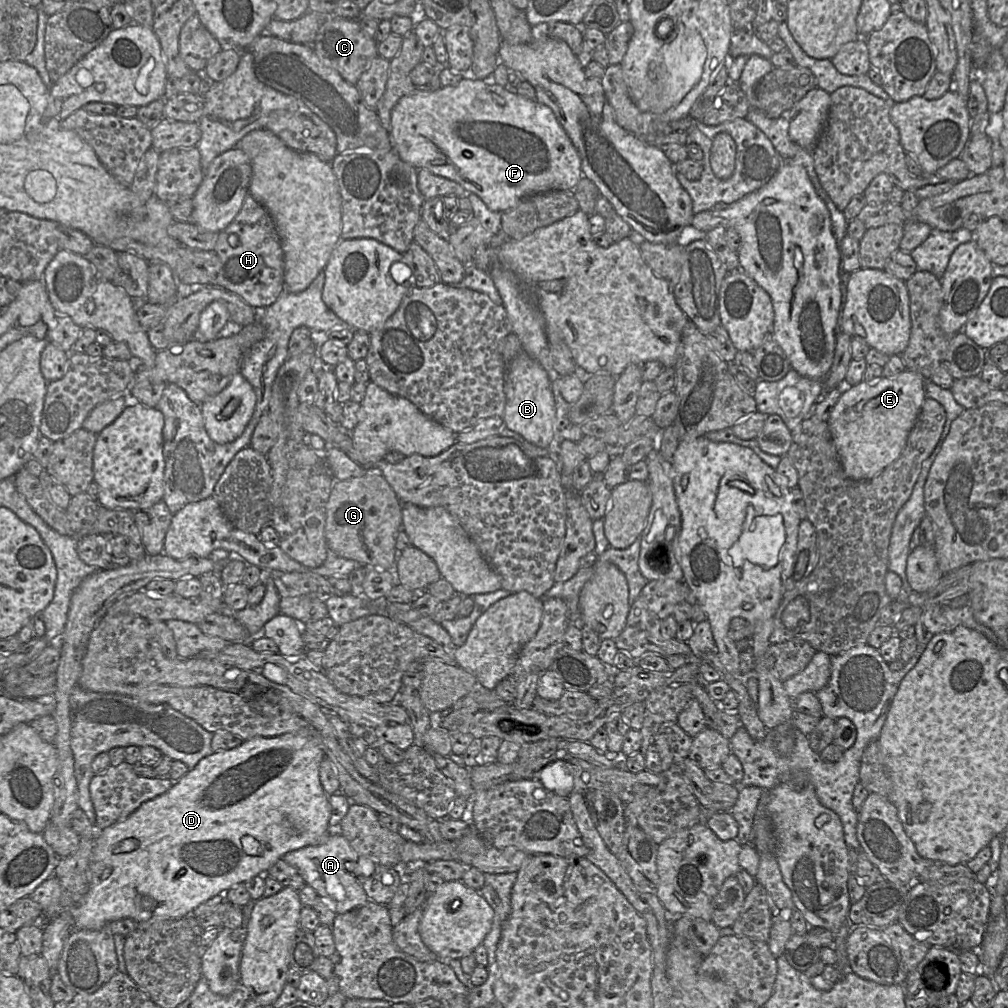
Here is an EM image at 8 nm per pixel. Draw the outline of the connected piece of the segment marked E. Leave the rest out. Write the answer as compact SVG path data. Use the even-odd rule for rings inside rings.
M905 370L893 378L881 377L874 383L862 380L855 386L846 386L827 422L847 477L857 481L871 479L899 458L926 398L926 381L930 380L925 380L917 372Z

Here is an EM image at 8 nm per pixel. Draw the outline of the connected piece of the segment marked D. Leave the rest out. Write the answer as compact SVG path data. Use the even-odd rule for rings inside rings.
M286 733L276 737L253 737L231 750L216 751L202 758L197 765L190 769L183 777L174 782L165 793L145 801L125 819L118 821L101 831L97 831L88 868L89 890L84 898L67 909L71 912L75 929L100 930L108 923L124 918L136 922L147 921L151 918L185 918L193 910L210 898L226 893L230 888L239 883L245 883L257 875L265 875L286 853L298 850L305 846L316 846L324 843L333 830L329 825L330 805L329 795L324 791L320 782L319 767L326 757L325 752L316 736L308 734ZM245 835L253 836L262 847L259 856L247 855L242 847L241 839ZM185 870L185 874L178 877L178 871Z

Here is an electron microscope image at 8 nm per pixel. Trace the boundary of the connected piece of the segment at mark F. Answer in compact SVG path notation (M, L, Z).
M462 78L454 86L441 87L436 91L425 91L417 88L414 93L403 96L394 106L391 113L390 139L392 148L397 152L402 161L415 167L417 170L427 169L434 175L457 182L468 192L476 194L486 204L488 209L493 212L503 213L508 211L530 195L553 190L573 190L583 176L579 153L551 108L537 100L520 96L511 88L505 88L498 84L488 84L484 80Z

